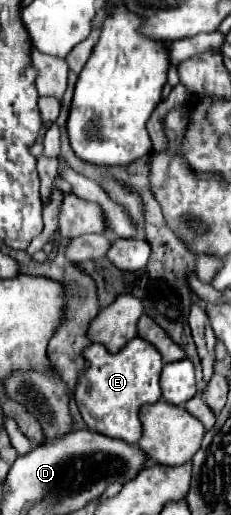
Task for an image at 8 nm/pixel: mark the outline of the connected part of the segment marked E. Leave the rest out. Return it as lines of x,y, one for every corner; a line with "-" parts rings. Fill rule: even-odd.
135,337
119,353
109,353
101,343
91,343
83,351
83,357
87,361
87,367
77,381
75,399
87,427
101,435
135,445
143,435
139,421
141,407
145,403
157,403
161,399
161,353
149,341

